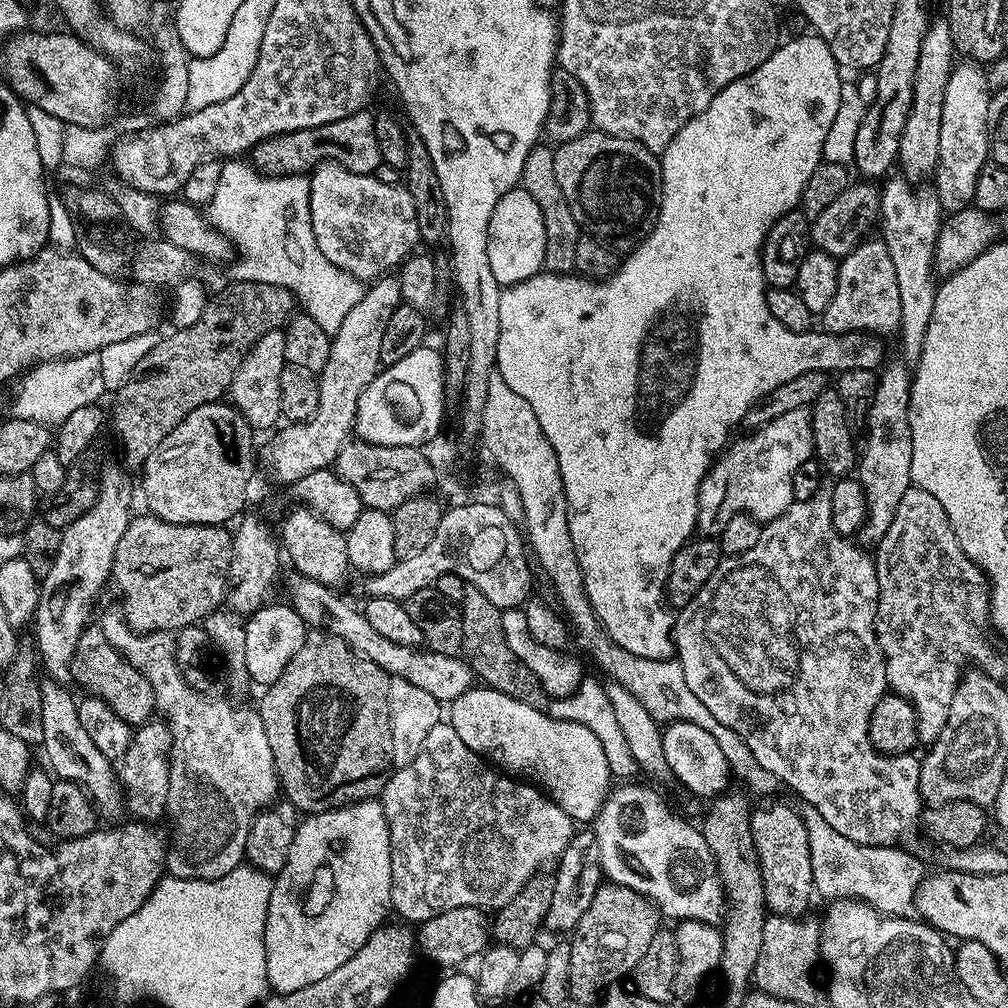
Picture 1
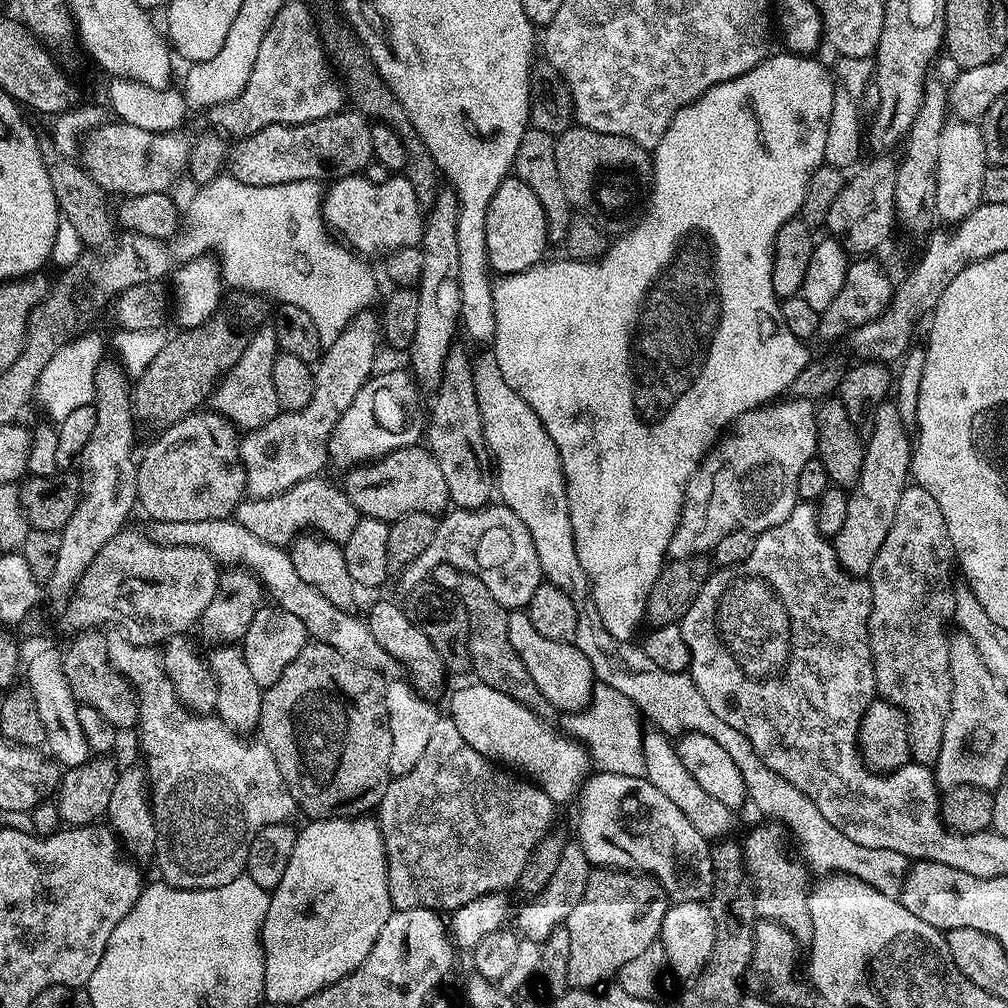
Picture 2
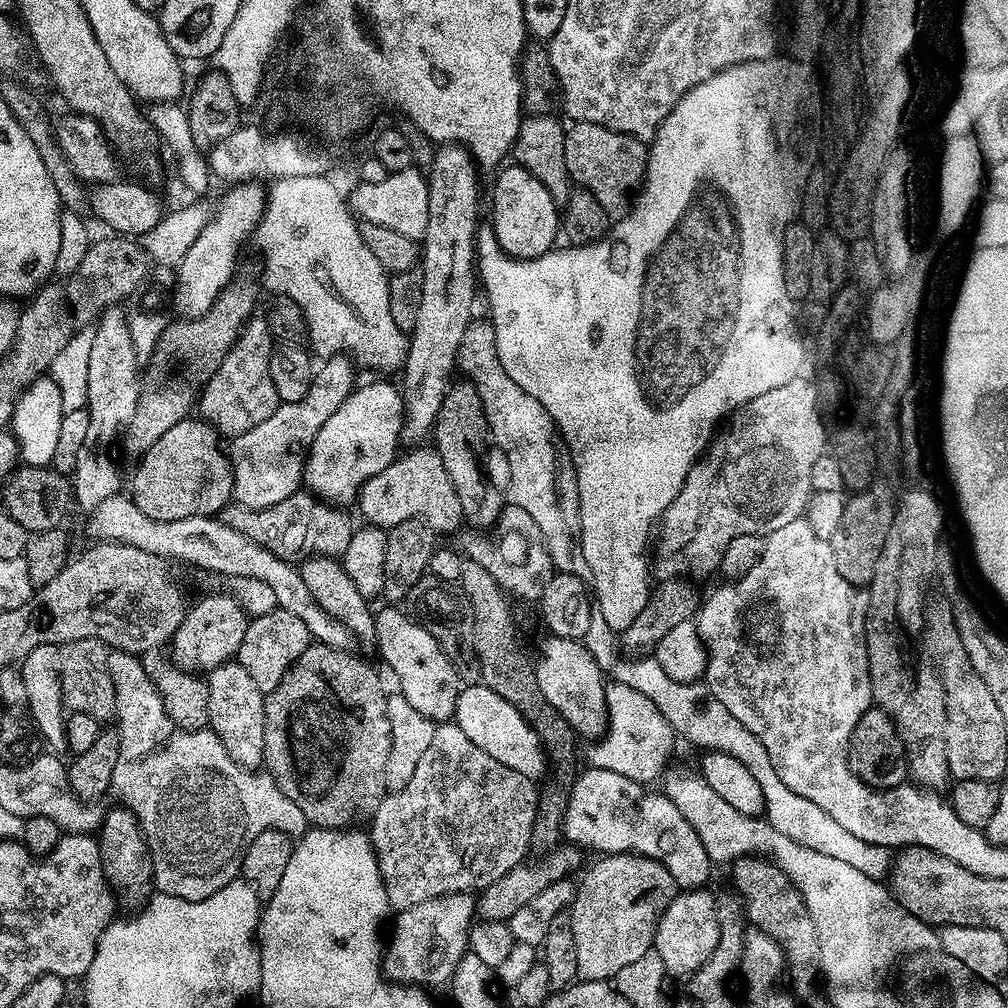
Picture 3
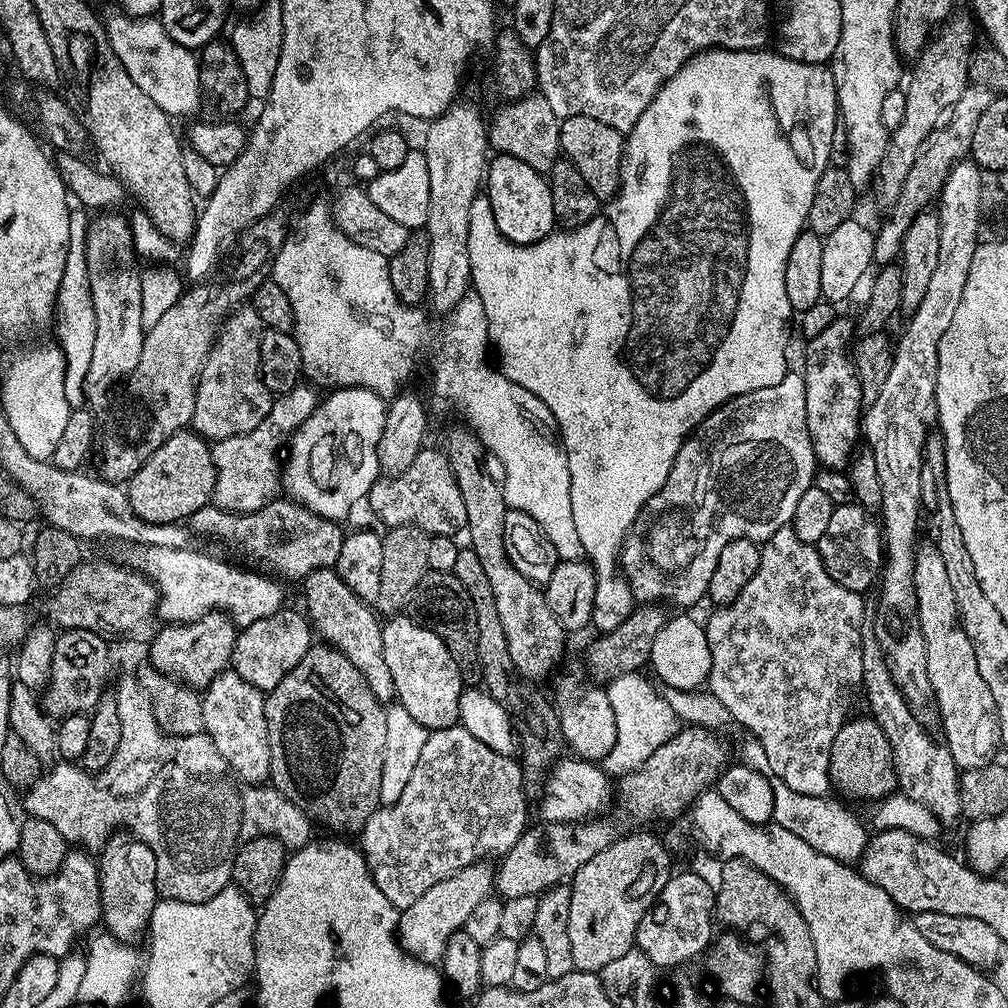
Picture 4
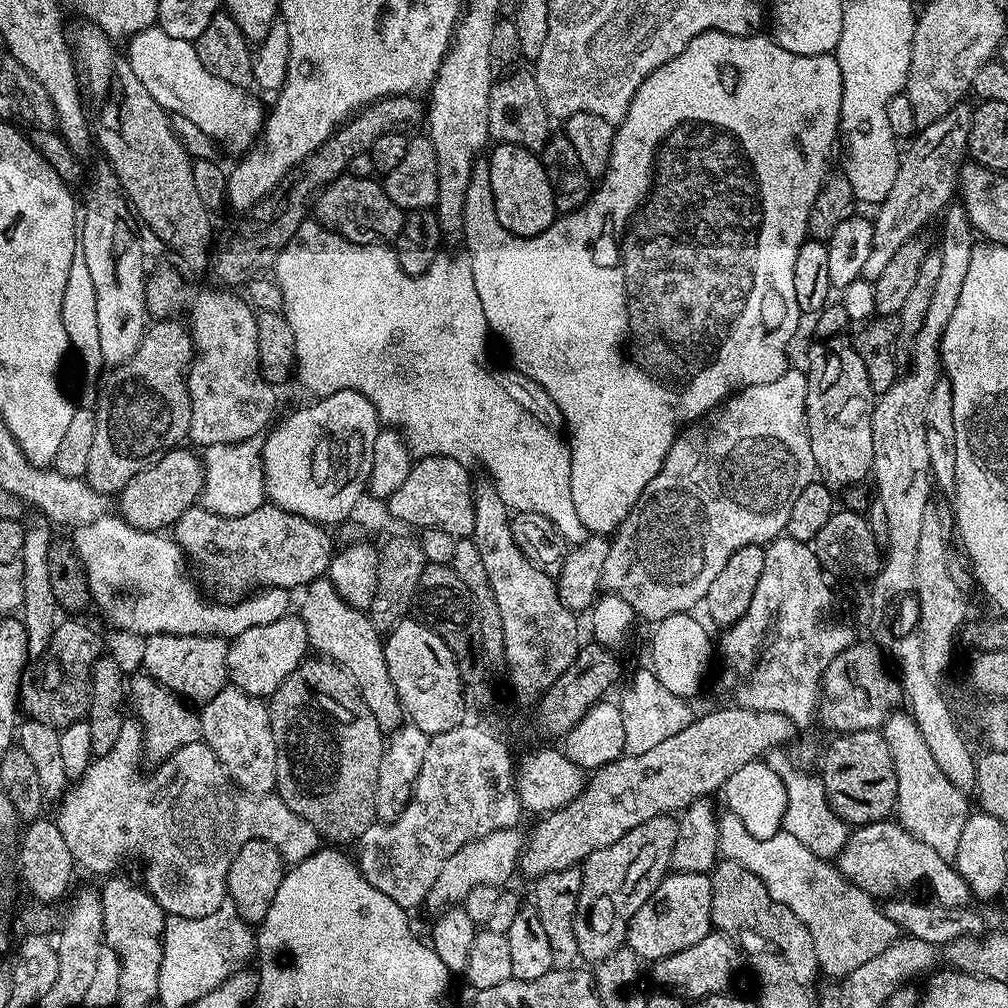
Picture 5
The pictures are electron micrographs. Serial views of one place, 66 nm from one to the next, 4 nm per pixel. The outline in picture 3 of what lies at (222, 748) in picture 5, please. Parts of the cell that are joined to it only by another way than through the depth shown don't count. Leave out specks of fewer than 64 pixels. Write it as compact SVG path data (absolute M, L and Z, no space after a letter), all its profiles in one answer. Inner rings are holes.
M229 662L218 666L213 672L207 673L208 689L210 690L210 714L208 722L212 731L218 734L218 738L243 768L259 769L264 764L264 698L266 693L258 690L254 678L246 674L246 670L238 662Z

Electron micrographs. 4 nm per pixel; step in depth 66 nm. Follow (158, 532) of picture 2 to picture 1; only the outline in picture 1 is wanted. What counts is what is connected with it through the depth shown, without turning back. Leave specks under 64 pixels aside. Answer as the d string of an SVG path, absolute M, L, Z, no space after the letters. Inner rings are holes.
M292 574L288 580L288 592L290 603L295 608L297 614L304 619L305 625L309 629L329 632L342 642L346 642L362 658L370 658L378 666L382 666L384 673L391 677L404 678L411 685L418 686L419 689L426 690L440 702L451 702L457 700L462 694L469 692L474 687L474 673L467 660L460 656L447 656L438 654L424 646L411 648L402 646L398 642L390 642L390 638L385 638L370 626L370 618L359 607L347 604L339 596L335 587L320 584L316 580L311 580L299 574Z

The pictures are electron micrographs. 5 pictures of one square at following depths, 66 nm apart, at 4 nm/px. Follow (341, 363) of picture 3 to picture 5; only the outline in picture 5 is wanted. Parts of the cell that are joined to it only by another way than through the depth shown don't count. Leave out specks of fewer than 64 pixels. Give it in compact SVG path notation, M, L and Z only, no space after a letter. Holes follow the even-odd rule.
M260 436L237 444L215 444L203 449L204 485L199 503L206 510L226 518L251 514L266 503L264 491L264 441Z

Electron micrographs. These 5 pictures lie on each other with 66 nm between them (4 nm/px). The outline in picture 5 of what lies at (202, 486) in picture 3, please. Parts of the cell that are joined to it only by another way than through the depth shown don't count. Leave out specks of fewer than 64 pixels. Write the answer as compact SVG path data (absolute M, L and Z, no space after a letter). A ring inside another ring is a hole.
M187 447L171 448L158 462L154 462L146 470L134 474L130 482L118 494L120 500L119 515L130 526L143 532L159 532L171 529L186 510L190 510L200 499L200 491L204 485L204 465L201 457L187 452Z

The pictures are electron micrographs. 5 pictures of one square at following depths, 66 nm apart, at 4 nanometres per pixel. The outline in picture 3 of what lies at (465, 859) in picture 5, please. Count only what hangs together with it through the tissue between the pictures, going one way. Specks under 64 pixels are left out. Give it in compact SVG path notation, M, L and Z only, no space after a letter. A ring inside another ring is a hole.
M452 892L449 896L439 896L433 900L423 900L414 906L397 911L396 925L392 928L392 941L387 941L382 956L382 972L389 981L409 986L447 985L454 970L468 946L468 930L478 912L478 900L467 892Z

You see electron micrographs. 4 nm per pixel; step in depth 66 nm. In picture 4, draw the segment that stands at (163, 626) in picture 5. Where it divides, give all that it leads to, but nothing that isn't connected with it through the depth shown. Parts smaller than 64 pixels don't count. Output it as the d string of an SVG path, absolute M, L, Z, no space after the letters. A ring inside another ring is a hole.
M146 545L132 546L127 550L127 563L141 572L156 588L156 611L159 619L168 624L190 624L207 612L224 612L236 623L237 629L242 629L250 626L250 622L258 622L258 618L270 618L270 614L285 607L284 592L280 589L281 581L263 571L247 572L244 568L235 568L214 556L208 557L204 552L194 552L191 547L168 549L166 546Z

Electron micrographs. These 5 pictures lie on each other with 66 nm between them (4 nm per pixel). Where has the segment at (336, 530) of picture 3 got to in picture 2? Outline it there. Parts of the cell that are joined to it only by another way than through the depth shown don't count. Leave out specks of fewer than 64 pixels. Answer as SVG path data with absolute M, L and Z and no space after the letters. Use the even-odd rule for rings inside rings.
M323 475L311 476L290 486L290 490L282 494L274 494L270 498L245 498L236 507L234 519L242 526L246 526L250 534L258 534L258 538L271 544L291 545L298 534L311 530L343 546L350 538L350 534L354 534L354 526L358 526L362 517L341 485L331 484L324 479Z

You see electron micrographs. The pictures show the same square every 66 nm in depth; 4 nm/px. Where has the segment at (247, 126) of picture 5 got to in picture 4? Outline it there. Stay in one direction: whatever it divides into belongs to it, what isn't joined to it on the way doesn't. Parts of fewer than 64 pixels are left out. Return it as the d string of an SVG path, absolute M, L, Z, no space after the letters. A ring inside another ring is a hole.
M127 14L107 17L106 31L108 41L118 54L118 62L126 66L126 74L138 82L138 87L158 102L169 117L188 116L200 108L202 85L198 56L193 49L182 46L166 34L166 30L156 18L137 18Z

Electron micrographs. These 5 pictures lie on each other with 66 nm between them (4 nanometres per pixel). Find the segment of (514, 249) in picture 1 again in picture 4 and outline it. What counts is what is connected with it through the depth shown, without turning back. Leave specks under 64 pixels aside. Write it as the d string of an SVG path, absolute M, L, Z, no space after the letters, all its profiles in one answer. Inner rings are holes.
M503 154L491 157L486 169L486 195L498 230L515 244L536 244L552 235L557 227L552 201L552 187L534 166L526 166L522 158Z

